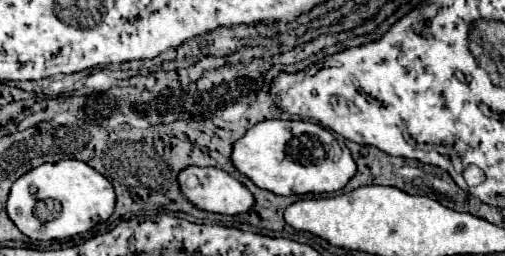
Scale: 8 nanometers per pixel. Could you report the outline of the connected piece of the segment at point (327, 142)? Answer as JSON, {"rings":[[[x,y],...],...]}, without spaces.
{"rings":[[[271,119],[257,123],[235,143],[231,157],[235,167],[259,189],[275,195],[333,193],[343,189],[357,171],[349,149],[337,153],[333,133],[311,121]]]}

